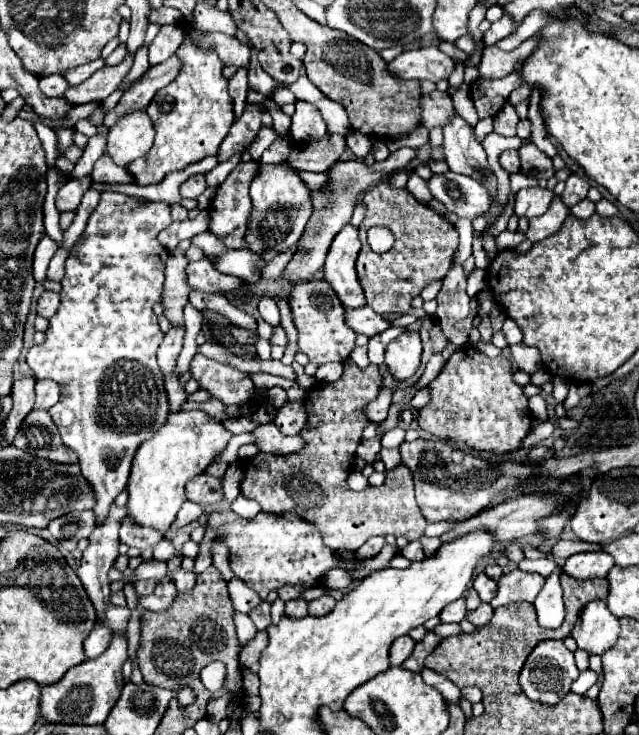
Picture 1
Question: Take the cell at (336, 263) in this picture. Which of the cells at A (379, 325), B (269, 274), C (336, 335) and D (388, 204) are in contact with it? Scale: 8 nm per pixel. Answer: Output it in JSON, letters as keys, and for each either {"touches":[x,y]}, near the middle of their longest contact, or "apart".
{"A":{"touches":[355,307]},"B":"apart","C":{"touches":[333,290]},"D":{"touches":[355,267]}}

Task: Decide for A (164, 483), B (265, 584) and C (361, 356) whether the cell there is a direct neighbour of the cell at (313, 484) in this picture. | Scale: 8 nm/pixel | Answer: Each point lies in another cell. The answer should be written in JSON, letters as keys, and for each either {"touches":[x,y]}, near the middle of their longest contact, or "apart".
{"A":"apart","B":{"touches":[304,520]},"C":{"touches":[357,364]}}

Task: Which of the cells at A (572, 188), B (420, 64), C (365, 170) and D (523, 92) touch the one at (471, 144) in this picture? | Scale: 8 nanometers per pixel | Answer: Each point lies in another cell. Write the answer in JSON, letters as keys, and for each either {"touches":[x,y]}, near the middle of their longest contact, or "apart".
{"A":"apart","B":"apart","C":"apart","D":"apart"}

